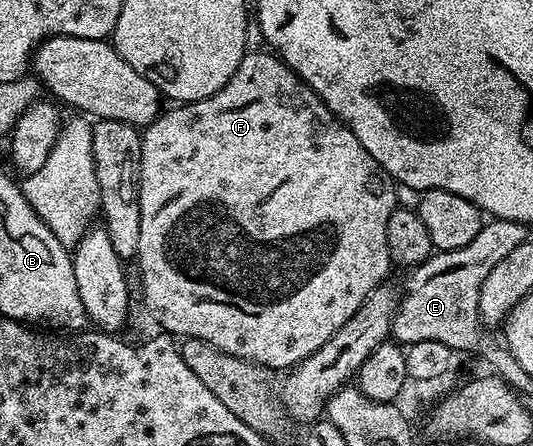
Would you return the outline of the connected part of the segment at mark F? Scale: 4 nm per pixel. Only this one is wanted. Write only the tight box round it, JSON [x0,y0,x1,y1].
[135,52,398,371]

